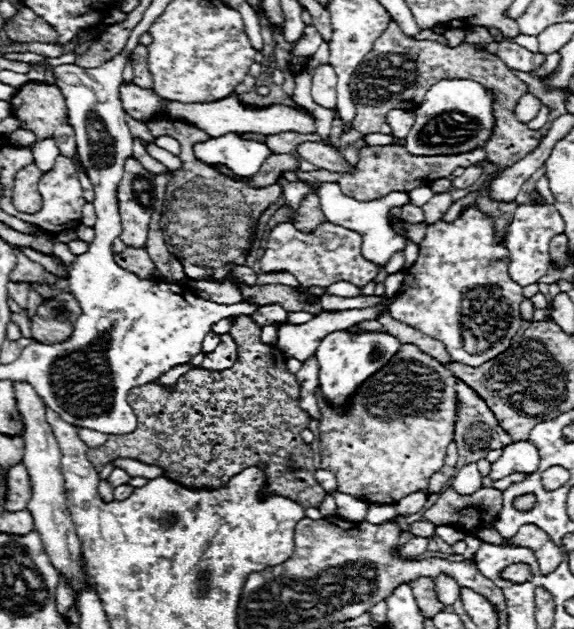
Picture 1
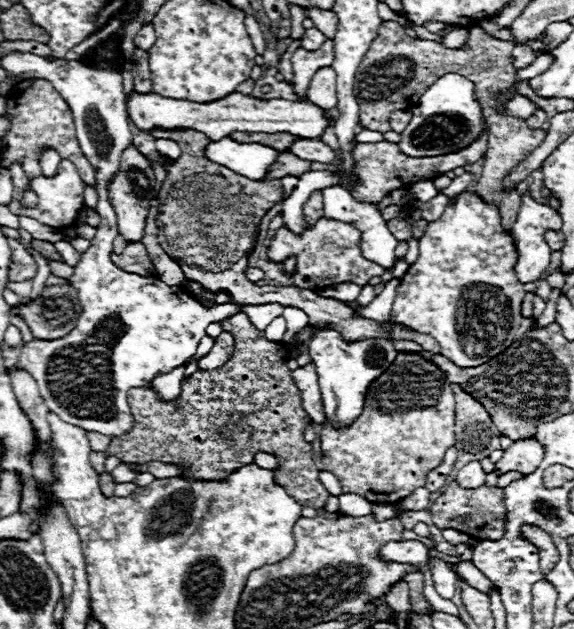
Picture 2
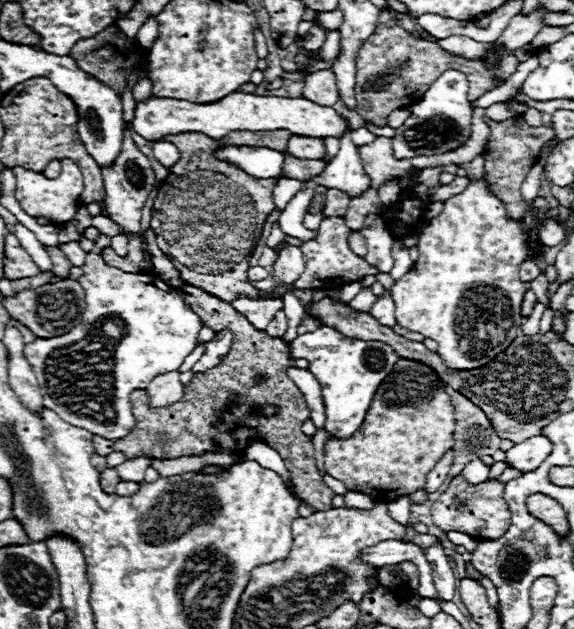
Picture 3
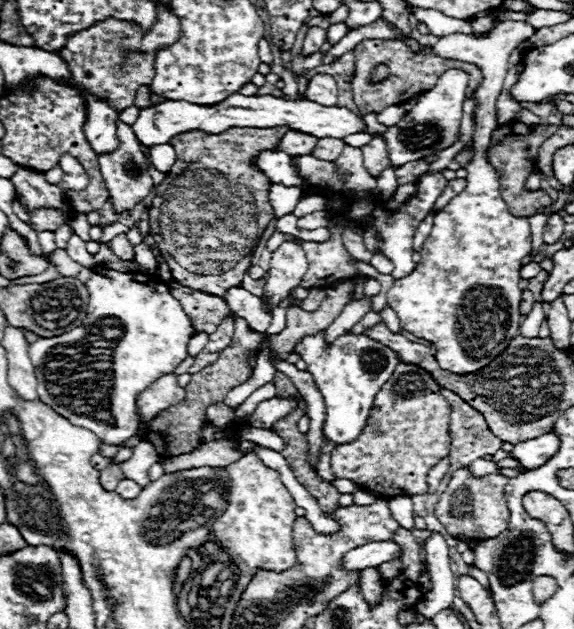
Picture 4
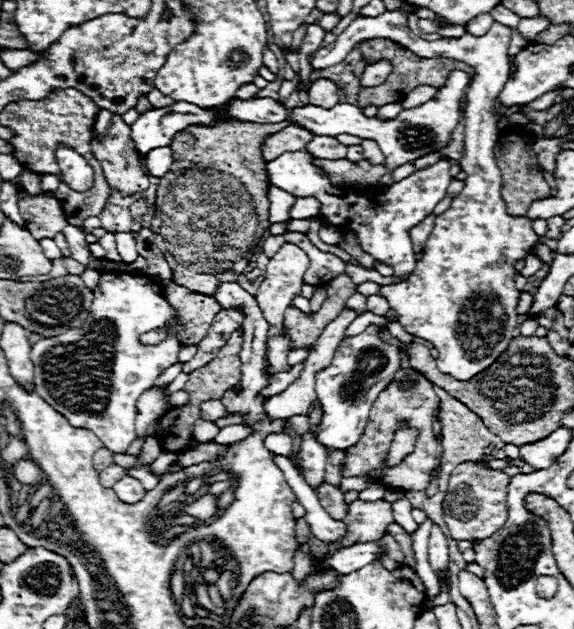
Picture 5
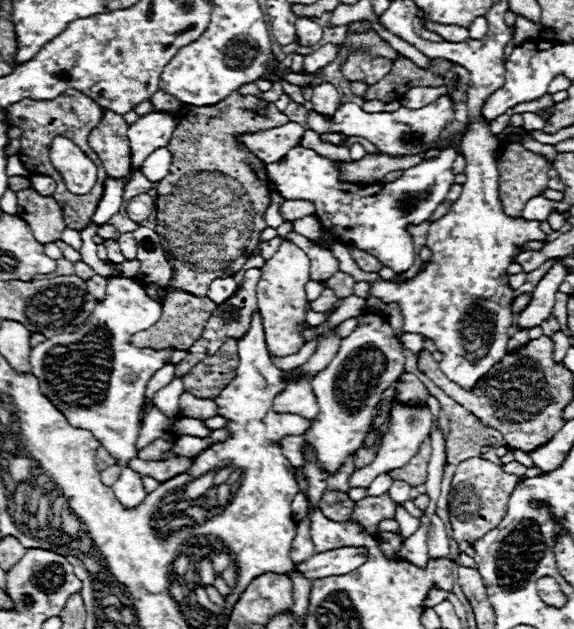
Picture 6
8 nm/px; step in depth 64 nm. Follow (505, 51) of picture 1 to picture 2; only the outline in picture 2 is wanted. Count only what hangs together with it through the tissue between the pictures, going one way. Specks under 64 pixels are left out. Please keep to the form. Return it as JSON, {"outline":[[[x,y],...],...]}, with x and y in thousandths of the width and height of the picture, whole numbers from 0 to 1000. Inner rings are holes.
{"outline":[[[895,73],[892,92],[895,92],[895,105],[899,108],[913,108],[934,92],[934,83],[923,73]]]}

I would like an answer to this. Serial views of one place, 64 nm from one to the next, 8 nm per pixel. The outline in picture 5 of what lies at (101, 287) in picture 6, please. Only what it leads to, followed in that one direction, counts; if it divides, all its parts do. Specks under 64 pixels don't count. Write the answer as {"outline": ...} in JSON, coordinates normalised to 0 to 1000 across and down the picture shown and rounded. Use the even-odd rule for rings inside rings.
{"outline":[[[152,426],[139,440],[148,455],[162,464],[172,452],[174,439],[176,436],[171,431]]]}

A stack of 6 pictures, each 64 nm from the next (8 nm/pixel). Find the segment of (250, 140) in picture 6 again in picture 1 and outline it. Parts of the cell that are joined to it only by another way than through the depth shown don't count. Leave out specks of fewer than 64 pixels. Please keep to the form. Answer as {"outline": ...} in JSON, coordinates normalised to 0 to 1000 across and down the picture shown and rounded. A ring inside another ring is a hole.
{"outline":[[[526,226],[519,229],[516,242],[523,245],[523,251],[564,267],[564,270],[575,270],[575,273],[610,273],[613,264],[575,232],[561,229],[561,226]]]}

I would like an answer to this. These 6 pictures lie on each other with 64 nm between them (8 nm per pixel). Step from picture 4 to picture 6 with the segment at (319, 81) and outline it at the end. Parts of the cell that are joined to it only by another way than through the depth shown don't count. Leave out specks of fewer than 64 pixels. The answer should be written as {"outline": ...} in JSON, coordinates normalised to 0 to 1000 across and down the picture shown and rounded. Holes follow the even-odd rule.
{"outline":[[[571,130],[554,134],[547,140],[544,169],[547,169],[547,175],[557,175],[561,181],[582,181],[585,169],[592,169],[592,153],[589,153],[585,140],[578,134],[571,134]]]}

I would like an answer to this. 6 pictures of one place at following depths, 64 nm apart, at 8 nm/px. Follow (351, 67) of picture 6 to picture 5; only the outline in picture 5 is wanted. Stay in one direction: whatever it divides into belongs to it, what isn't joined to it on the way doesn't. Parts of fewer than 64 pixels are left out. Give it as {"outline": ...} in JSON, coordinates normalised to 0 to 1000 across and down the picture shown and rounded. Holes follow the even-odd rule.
{"outline":[[[662,95],[652,102],[638,102],[634,114],[627,118],[627,130],[634,137],[659,137],[662,130],[669,130],[669,124],[683,114],[683,105],[676,95]]]}

